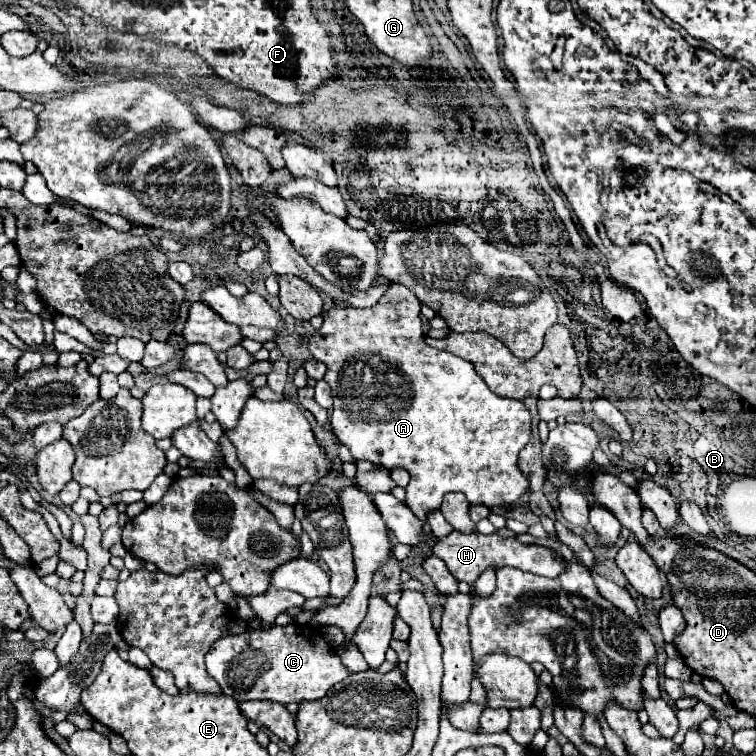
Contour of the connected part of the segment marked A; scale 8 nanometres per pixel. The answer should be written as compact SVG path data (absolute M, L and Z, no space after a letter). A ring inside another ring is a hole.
M390 283L388 293L376 305L368 309L336 306L324 311L322 317L324 323L318 331L314 331L308 347L316 359L328 365L324 379L334 391L334 411L330 417L332 431L356 459L366 459L386 469L404 467L410 473L410 483L406 487L406 505L418 519L424 521L426 539L430 539L426 513L438 509L446 493L460 491L470 503L486 503L488 507L498 507L504 503L514 503L528 491L528 479L522 475L516 461L520 449L530 439L530 411L520 401L504 399L492 393L488 385L484 385L476 375L472 363L468 363L466 359L424 343L420 301L408 287ZM344 353L382 355L386 361L394 361L400 373L410 379L344 379Z

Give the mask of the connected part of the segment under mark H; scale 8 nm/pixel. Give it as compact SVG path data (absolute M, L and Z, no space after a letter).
M452 531L448 537L444 537L444 539L440 539L436 543L432 553L446 563L448 571L458 581L466 581L470 585L490 565L498 565L498 567L510 565L510 567L516 567L516 569L522 569L522 571L530 571L530 573L536 573L536 575L544 575L544 577L550 577L550 579L554 579L562 571L566 571L566 565L548 547L526 545L526 543L516 541L516 539L506 539L506 537L500 537L500 535L482 535L478 531L472 531L468 535L464 535L460 531Z

